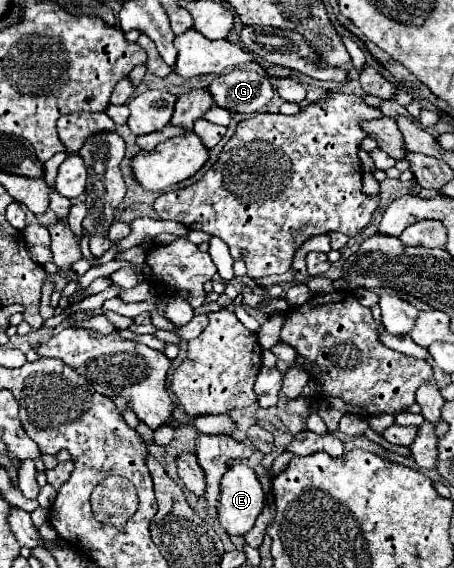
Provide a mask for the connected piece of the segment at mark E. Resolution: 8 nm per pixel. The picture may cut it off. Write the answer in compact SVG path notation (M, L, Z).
M233 463L221 479L219 523L229 535L245 535L253 529L265 507L265 493L255 471L245 463Z

